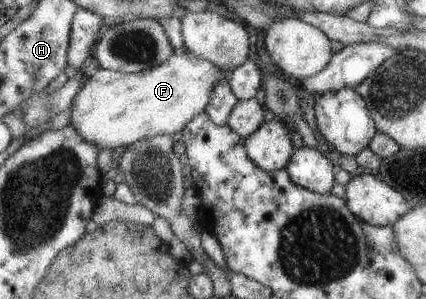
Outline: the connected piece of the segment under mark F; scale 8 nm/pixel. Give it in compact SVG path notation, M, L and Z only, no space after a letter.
M187 48L176 49L166 62L137 74L101 68L91 78L85 79L83 88L74 98L71 105L71 124L74 124L80 136L84 136L84 140L94 142L101 150L116 150L119 146L132 146L144 138L183 133L196 116L206 111L212 100L212 92L222 80L229 79L229 76L230 73L212 60L206 60Z

